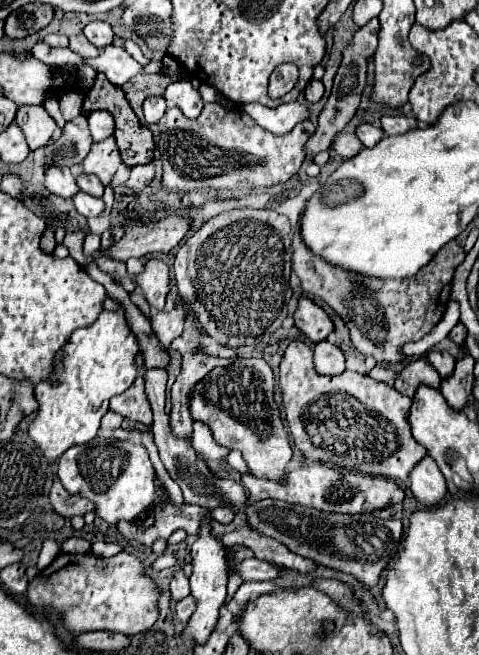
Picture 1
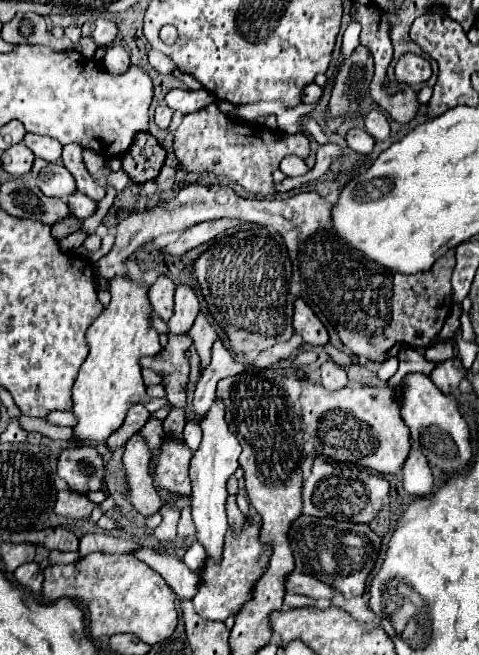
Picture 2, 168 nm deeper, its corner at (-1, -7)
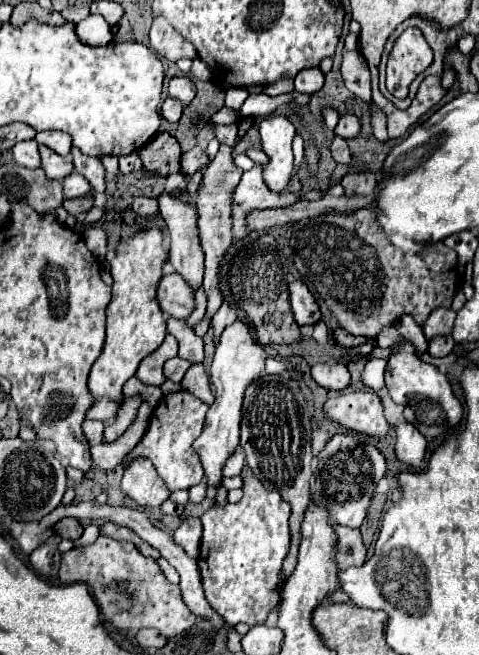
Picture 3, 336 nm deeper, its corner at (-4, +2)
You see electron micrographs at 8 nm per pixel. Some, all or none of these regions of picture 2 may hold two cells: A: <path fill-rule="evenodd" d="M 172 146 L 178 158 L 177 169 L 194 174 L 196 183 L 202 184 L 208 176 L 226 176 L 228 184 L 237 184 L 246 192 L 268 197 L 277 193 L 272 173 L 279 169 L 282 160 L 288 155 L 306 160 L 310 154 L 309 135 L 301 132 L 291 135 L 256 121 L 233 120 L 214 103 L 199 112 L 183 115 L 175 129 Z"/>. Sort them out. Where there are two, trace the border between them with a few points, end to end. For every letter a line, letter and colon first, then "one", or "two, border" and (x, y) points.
A: one

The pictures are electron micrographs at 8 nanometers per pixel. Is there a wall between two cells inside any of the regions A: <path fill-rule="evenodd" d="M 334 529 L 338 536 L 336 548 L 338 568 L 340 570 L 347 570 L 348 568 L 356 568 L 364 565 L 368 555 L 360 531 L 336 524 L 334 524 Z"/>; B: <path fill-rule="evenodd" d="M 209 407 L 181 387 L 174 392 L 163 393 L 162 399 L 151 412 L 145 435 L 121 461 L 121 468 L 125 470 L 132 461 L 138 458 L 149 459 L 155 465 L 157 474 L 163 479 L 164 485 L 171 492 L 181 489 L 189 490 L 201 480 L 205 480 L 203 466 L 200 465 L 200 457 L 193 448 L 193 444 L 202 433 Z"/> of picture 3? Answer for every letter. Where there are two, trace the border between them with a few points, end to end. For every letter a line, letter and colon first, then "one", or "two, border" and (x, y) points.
A: one
B: one

